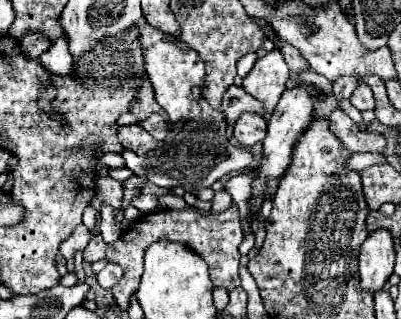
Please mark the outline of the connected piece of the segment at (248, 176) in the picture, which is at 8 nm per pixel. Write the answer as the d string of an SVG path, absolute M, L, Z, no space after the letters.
M251 168L251 170L247 170L247 172L241 172L241 174L233 176L233 178L229 178L227 184L225 184L225 188L227 188L227 192L231 194L233 202L237 202L244 235L250 232L250 226L248 224L249 194L251 194L255 170L257 170L257 168Z

